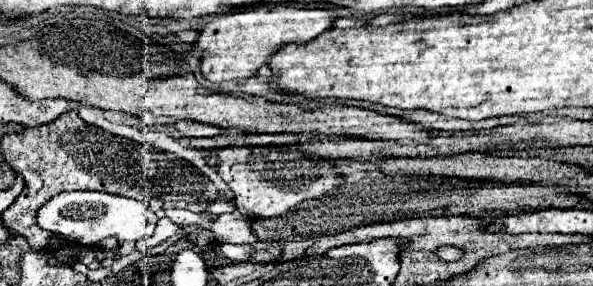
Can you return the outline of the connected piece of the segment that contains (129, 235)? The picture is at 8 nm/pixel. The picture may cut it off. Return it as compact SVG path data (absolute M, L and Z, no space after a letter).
M62 192L42 204L36 212L38 228L66 236L72 242L92 246L104 238L114 236L118 242L138 242L154 234L156 214L148 206L140 206L140 200L114 196L106 192Z

